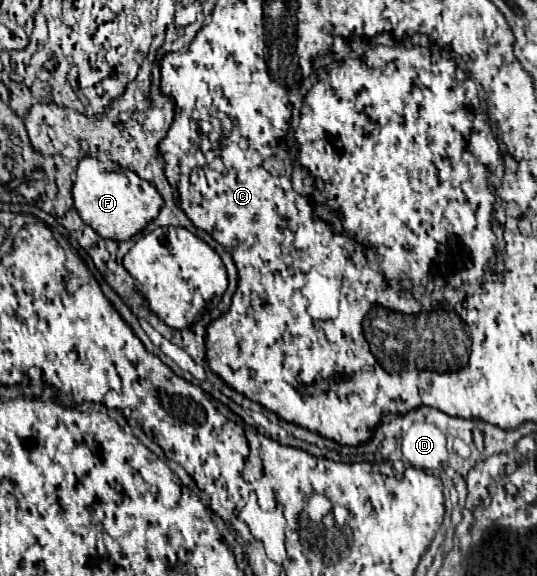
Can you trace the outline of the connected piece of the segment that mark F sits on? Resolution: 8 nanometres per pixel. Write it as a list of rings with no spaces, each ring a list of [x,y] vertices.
[[[84,157],[78,163],[72,197],[82,221],[90,225],[100,237],[112,241],[128,241],[134,237],[158,215],[164,203],[154,185],[140,179],[132,171],[124,171],[114,163],[102,163],[96,157]]]

